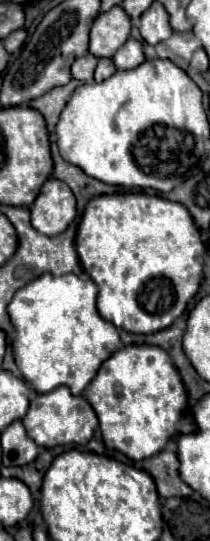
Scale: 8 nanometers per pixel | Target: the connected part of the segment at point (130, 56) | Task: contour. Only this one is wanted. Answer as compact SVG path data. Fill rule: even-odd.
M130 38L116 54L114 54L114 64L118 70L132 70L144 62L144 50L142 42Z

